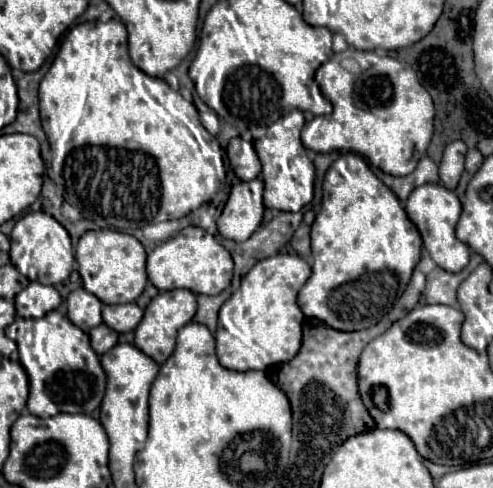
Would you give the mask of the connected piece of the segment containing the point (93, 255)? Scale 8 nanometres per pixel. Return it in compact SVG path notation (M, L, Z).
M90 230L76 244L76 260L80 264L78 272L82 276L84 288L104 304L134 302L144 292L144 286L148 282L146 250L130 234L116 230Z

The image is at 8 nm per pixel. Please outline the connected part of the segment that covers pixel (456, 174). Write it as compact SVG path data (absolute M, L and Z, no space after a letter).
M462 140L450 142L444 148L442 162L440 162L440 182L448 190L454 190L458 186L458 180L464 170L464 154L466 154L466 144Z

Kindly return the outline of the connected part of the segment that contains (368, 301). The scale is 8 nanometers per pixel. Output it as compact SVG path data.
M358 154L340 156L326 172L320 214L312 224L312 276L298 292L298 306L308 318L318 318L336 330L362 330L382 320L402 296L422 254L418 228L406 216L394 192L380 182Z

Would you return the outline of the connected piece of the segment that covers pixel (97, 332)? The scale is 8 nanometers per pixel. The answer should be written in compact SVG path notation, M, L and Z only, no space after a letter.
M100 324L94 330L90 330L90 342L92 342L92 348L96 354L104 354L118 342L118 334L114 330L110 330L106 324Z

